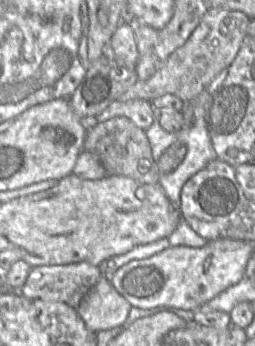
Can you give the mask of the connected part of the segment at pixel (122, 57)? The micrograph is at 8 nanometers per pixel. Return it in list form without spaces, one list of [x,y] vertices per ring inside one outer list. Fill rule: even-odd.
[[[120,23],[102,51],[103,56],[108,60],[114,60],[118,65],[136,69],[139,53],[136,38],[129,23]]]

